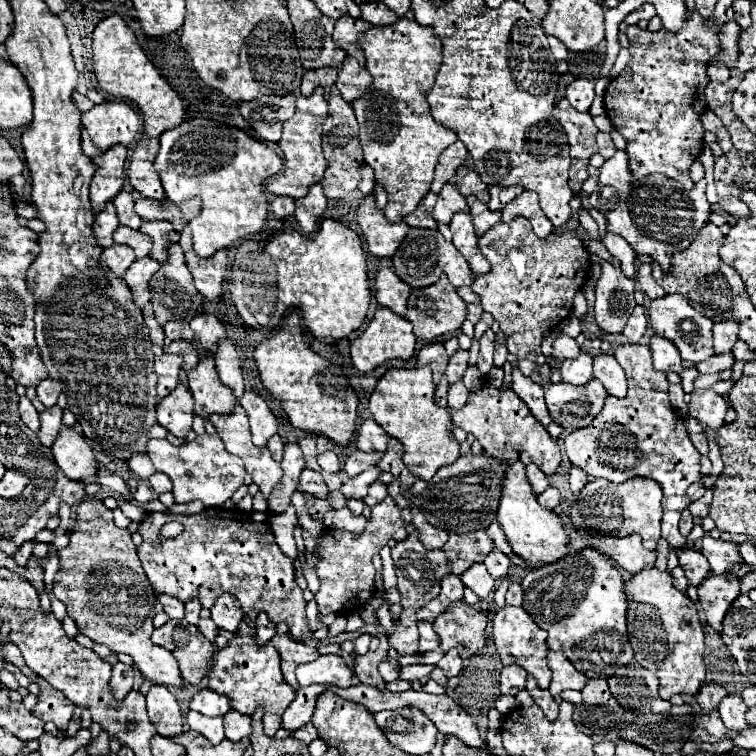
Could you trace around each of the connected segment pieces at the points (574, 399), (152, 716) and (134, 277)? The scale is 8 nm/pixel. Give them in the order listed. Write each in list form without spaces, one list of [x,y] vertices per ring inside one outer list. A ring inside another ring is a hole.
[[[591,380],[583,386],[573,384],[551,384],[545,386],[545,402],[551,418],[557,420],[561,412],[577,416],[597,416],[607,398],[607,390],[599,380]]]
[[[153,684],[147,692],[147,712],[151,724],[161,736],[177,736],[183,732],[183,714],[175,696],[161,684]]]
[[[141,258],[137,262],[133,262],[129,266],[129,270],[125,272],[123,280],[127,282],[127,286],[133,292],[133,302],[143,308],[149,302],[149,280],[151,276],[159,270],[159,262],[155,258]]]

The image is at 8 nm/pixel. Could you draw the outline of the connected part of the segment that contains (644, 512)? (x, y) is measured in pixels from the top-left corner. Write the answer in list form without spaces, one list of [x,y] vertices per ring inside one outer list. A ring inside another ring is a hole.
[[[593,478],[577,496],[569,516],[577,526],[587,528],[597,536],[623,538],[637,532],[643,538],[643,546],[647,550],[655,550],[657,540],[661,538],[661,498],[661,486],[649,478],[631,478],[623,484],[613,484],[605,478]]]

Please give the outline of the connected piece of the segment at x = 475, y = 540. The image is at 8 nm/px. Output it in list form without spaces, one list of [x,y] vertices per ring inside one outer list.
[[[475,530],[465,534],[451,532],[447,544],[443,546],[443,552],[451,562],[453,574],[463,574],[471,564],[483,562],[483,558],[491,550],[493,550],[493,542],[485,534],[485,530]]]

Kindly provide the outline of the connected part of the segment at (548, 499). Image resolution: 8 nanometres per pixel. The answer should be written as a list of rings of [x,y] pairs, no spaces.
[[[549,486],[543,494],[539,494],[539,496],[537,496],[537,500],[539,500],[539,504],[541,504],[543,508],[553,510],[553,508],[559,504],[559,490],[557,490],[557,488],[553,488],[553,486]]]

